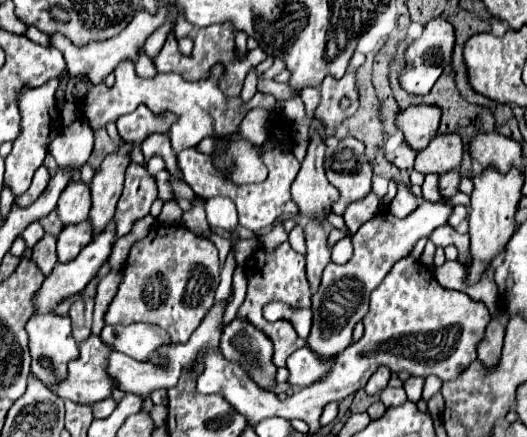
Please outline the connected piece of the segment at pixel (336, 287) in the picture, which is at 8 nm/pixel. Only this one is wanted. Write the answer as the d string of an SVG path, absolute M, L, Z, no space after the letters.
M425 200L405 218L395 218L389 212L379 212L369 222L365 222L353 234L353 258L347 264L327 264L321 286L313 294L313 328L307 338L309 348L313 352L319 352L319 356L337 356L343 348L347 348L351 344L353 326L367 314L369 294L383 282L391 266L407 256L417 240L427 238L435 228L443 226L451 212L453 204L449 204L447 200Z

